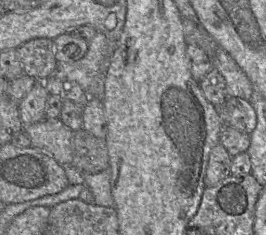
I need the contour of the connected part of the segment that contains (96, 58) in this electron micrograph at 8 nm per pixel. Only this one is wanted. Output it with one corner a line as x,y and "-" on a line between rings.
101,32
88,41
86,54
76,62
58,62
55,73
77,82
89,97
103,100
107,39

